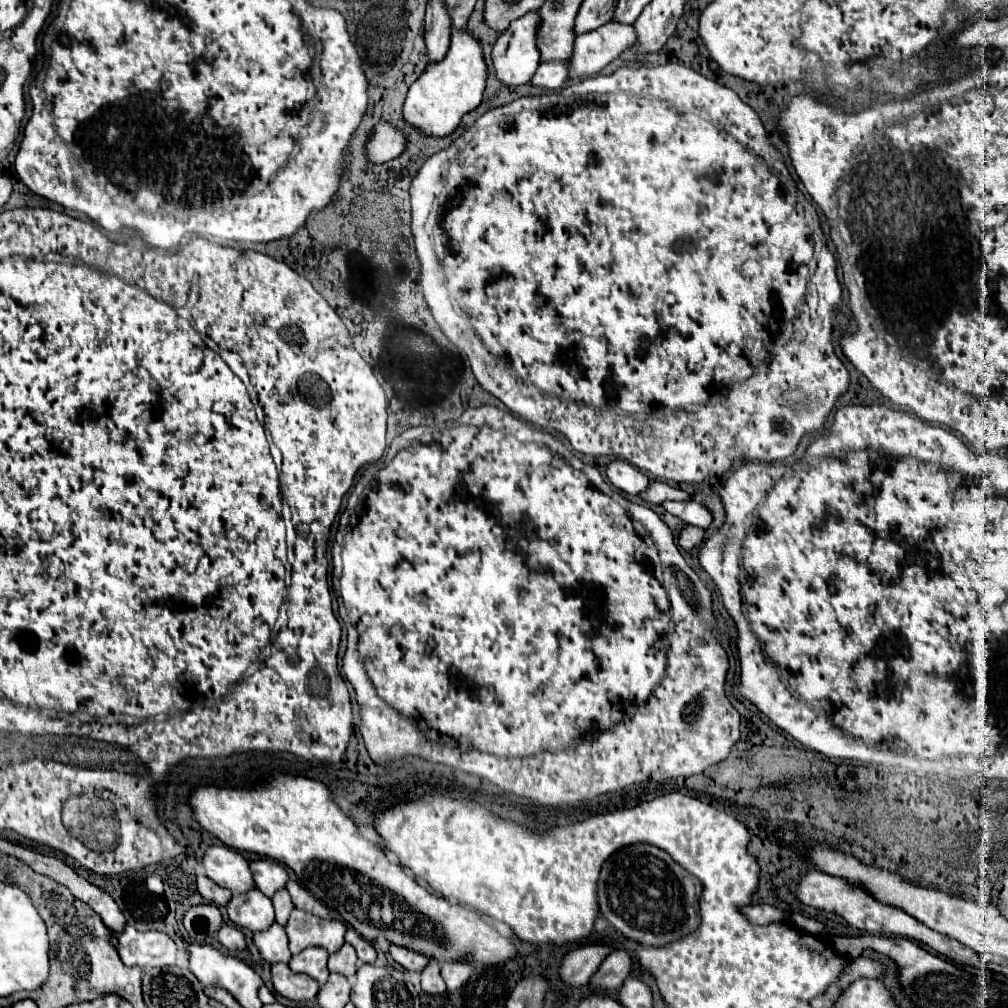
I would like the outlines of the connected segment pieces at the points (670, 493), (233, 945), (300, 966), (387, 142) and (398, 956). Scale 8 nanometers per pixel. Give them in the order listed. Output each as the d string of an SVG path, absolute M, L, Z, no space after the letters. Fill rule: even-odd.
M652 481L648 485L648 489L644 489L642 493L638 493L640 499L648 501L648 503L662 503L666 499L676 499L676 501L686 501L690 499L688 493L684 493L682 489L676 489L676 487L670 487L666 483L660 483L660 481Z
M222 925L220 931L218 931L218 941L230 949L230 951L242 951L246 949L246 939L244 939L244 933L236 927L228 927L228 925Z
M308 947L298 955L292 955L288 967L294 973L308 973L310 977L314 977L320 985L326 983L330 971L326 967L328 961L328 951L322 947Z
M380 121L368 135L366 159L372 165L382 165L396 159L404 151L404 135L390 123Z
M390 945L390 955L396 963L400 963L408 971L422 971L428 965L428 957L424 953L416 953L408 947Z

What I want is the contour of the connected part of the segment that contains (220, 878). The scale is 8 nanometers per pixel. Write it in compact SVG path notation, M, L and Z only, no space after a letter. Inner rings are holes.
M226 845L208 847L202 857L202 865L208 879L224 889L230 889L232 893L246 893L254 887L248 861L238 851L232 851Z

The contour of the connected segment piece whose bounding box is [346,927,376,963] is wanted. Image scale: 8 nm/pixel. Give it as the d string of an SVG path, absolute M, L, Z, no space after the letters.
M352 927L346 933L346 941L356 949L358 959L362 963L374 963L376 961L376 949L374 949L374 945L370 941L366 941L360 933L356 933Z

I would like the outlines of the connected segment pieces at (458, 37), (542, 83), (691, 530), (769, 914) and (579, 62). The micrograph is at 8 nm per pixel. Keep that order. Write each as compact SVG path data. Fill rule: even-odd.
M452 29L450 49L440 63L428 65L418 81L410 87L408 97L404 101L402 117L414 129L418 129L426 137L448 137L456 131L462 117L474 111L486 87L486 63L482 59L482 45L466 31Z
M556 61L554 65L540 65L530 79L530 85L558 91L566 83L566 61Z
M686 525L686 527L680 531L680 539L678 539L678 543L680 543L682 549L690 551L690 549L698 547L698 545L702 543L702 539L704 539L704 529L698 529L698 527Z
M746 905L740 911L754 925L770 925L782 921L782 911L772 905Z
M612 21L606 27L578 35L574 41L572 57L568 59L568 79L598 73L632 43L634 27L614 25Z

